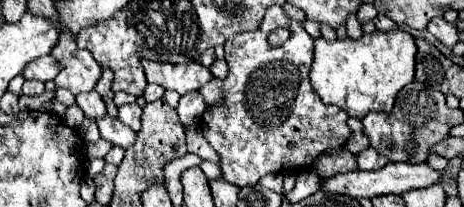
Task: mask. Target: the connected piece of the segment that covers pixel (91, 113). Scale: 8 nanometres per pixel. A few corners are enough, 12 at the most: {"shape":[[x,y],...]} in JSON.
{"shape":[[97,91],[77,95],[83,113],[97,121],[107,115]]}

